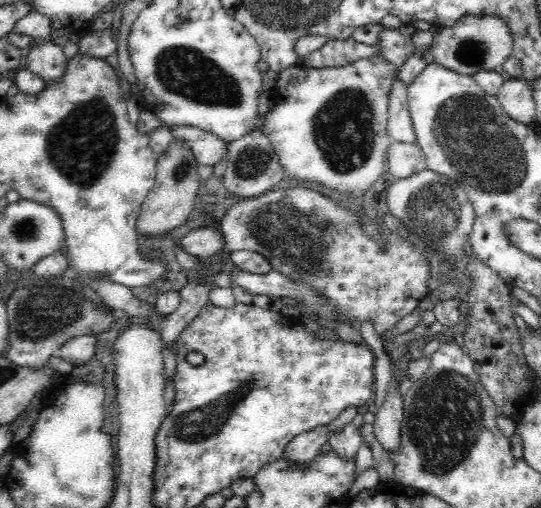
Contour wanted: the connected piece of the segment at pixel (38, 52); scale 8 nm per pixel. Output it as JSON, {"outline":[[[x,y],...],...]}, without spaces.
{"outline":[[[37,41],[29,48],[25,67],[44,81],[54,81],[64,75],[68,60],[62,54],[63,46],[50,41]]]}

